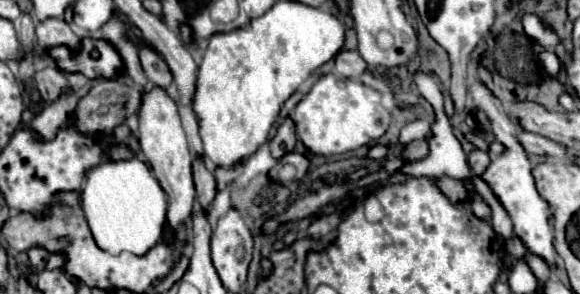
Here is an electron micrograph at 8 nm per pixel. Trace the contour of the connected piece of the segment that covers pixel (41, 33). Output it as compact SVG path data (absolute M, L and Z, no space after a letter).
M44 19L36 25L36 37L38 37L38 49L44 53L48 47L56 45L68 45L70 49L78 49L80 39L72 33L68 23L64 19Z

